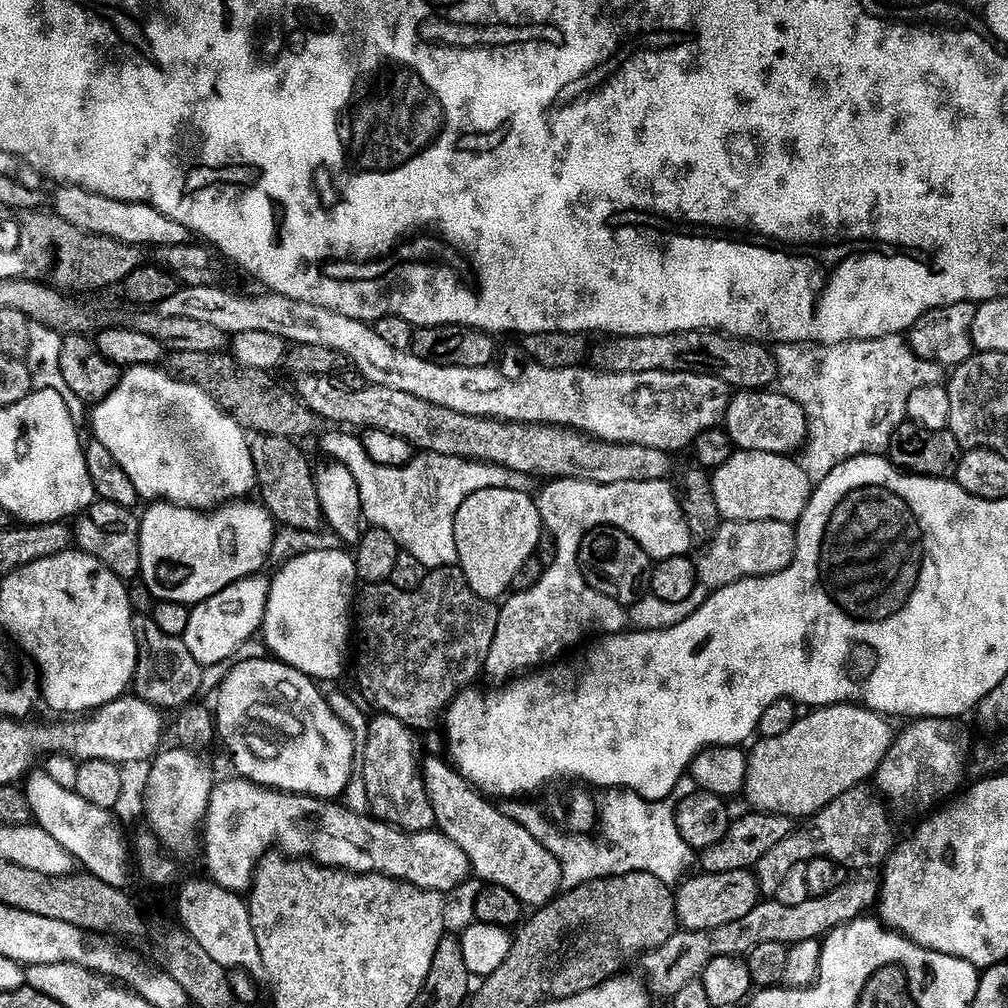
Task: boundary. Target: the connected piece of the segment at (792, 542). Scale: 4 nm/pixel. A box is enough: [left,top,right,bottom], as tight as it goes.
[696,522,796,590]

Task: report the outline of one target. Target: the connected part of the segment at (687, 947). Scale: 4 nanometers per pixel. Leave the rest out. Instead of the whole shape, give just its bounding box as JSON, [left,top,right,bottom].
[643,878,880,998]

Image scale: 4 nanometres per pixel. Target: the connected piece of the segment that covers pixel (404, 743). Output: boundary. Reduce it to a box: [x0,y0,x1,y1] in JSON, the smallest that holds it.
[362,716,436,832]

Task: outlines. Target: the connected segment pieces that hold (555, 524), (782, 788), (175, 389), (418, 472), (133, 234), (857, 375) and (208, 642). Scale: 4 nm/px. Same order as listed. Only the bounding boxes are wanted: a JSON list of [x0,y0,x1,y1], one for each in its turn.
[[484,480,694,680],[746,704,894,818],[91,367,257,514],[319,430,514,570],[51,184,190,246],[774,335,946,485],[182,574,269,670]]

